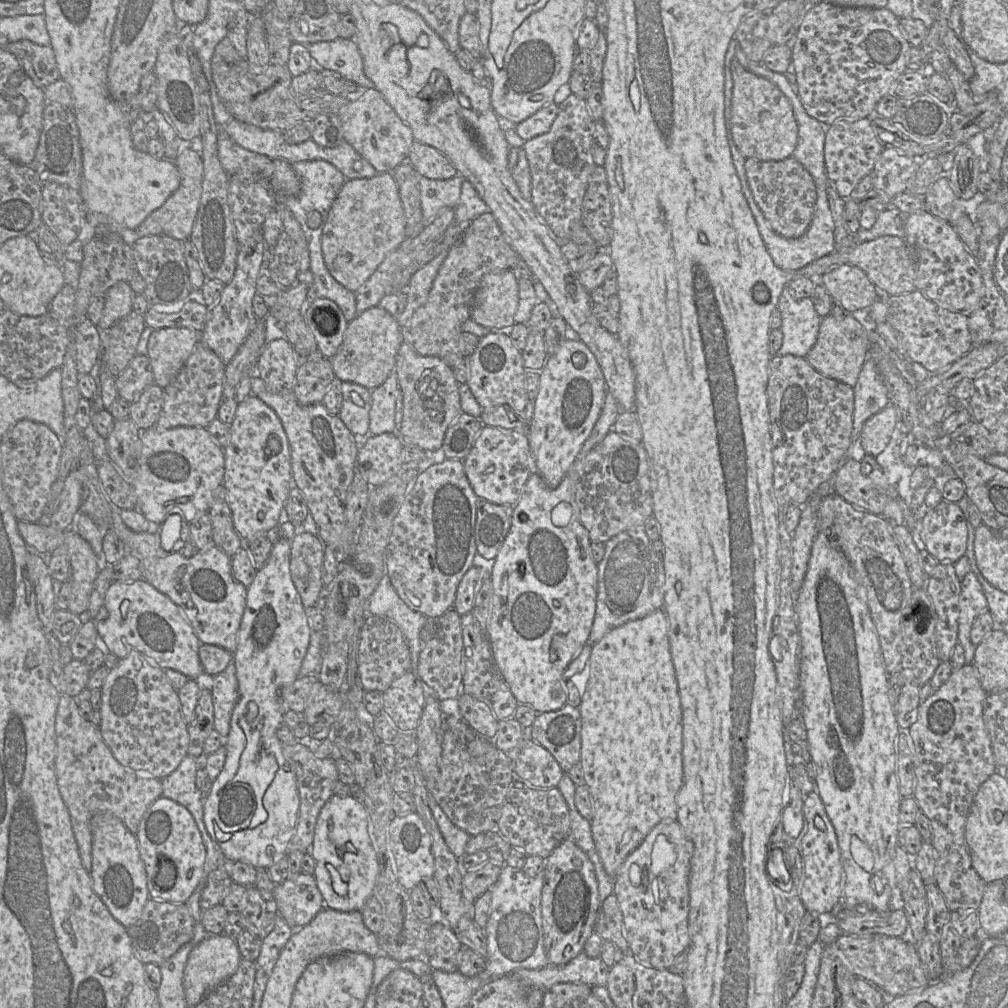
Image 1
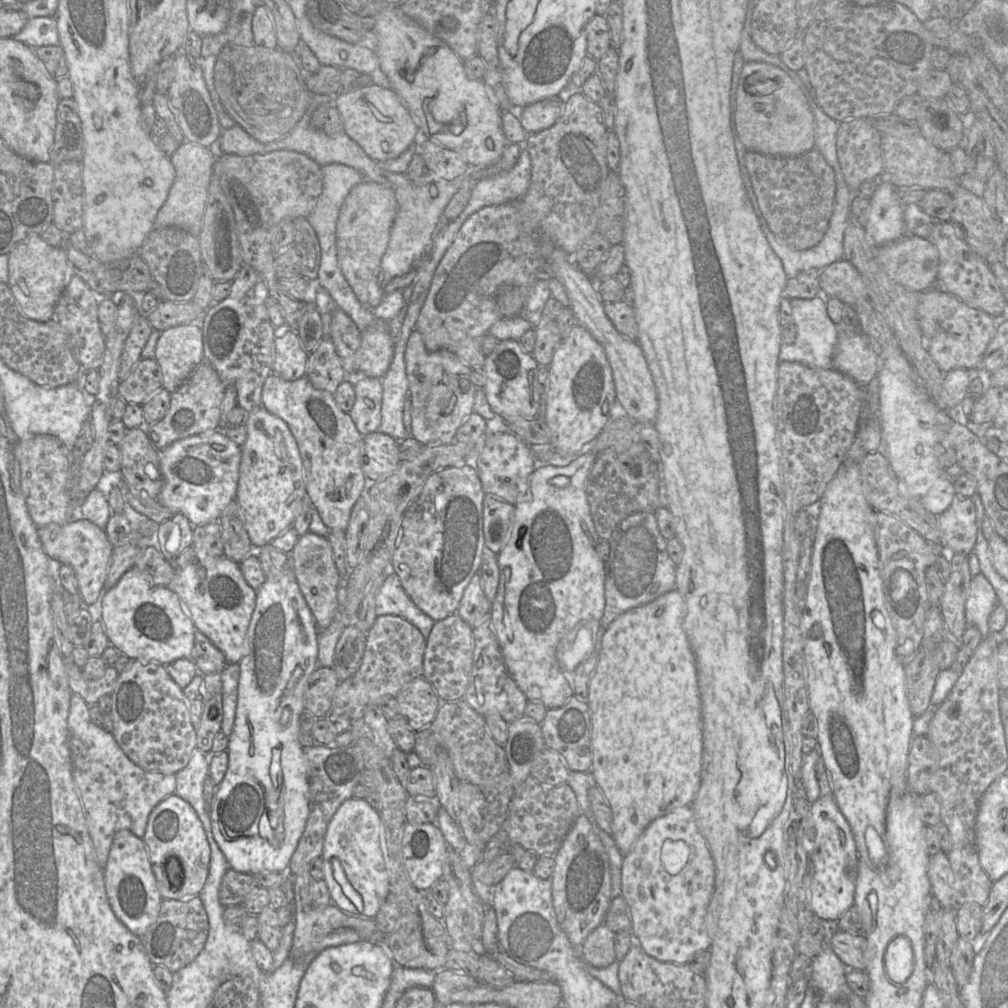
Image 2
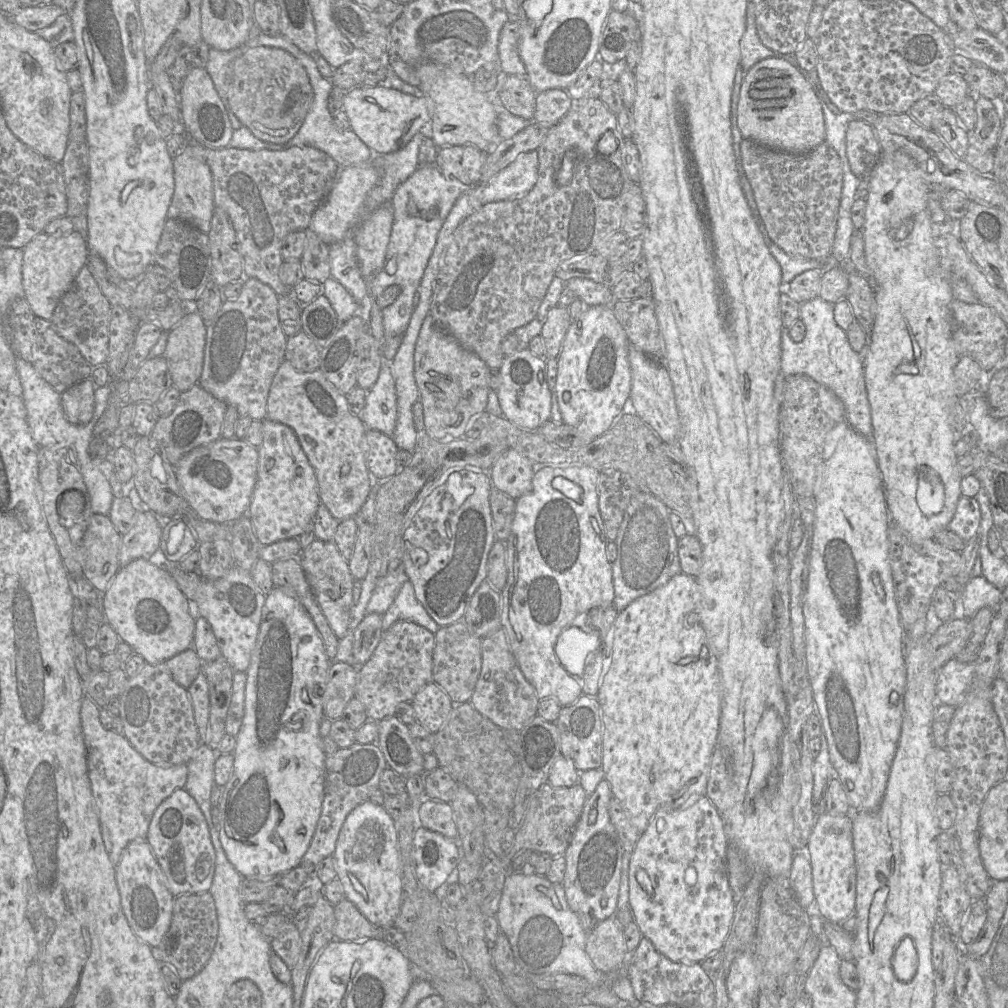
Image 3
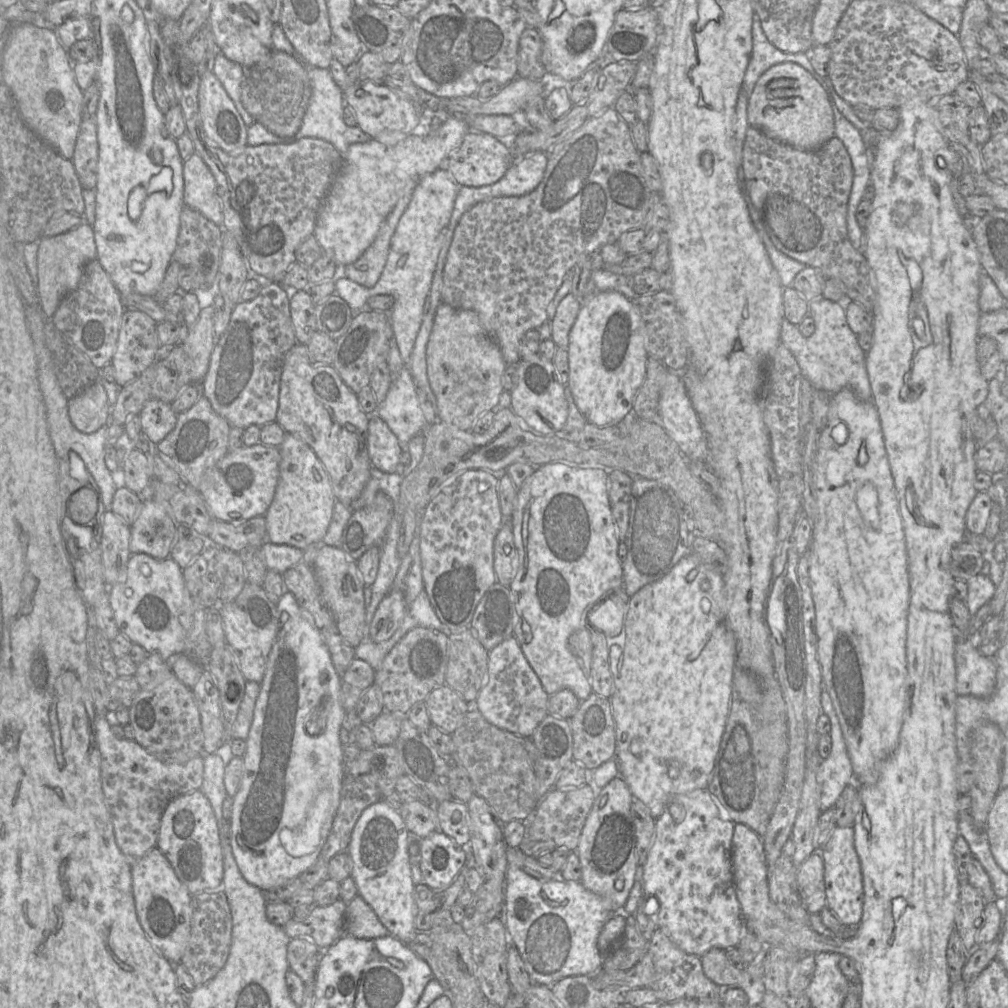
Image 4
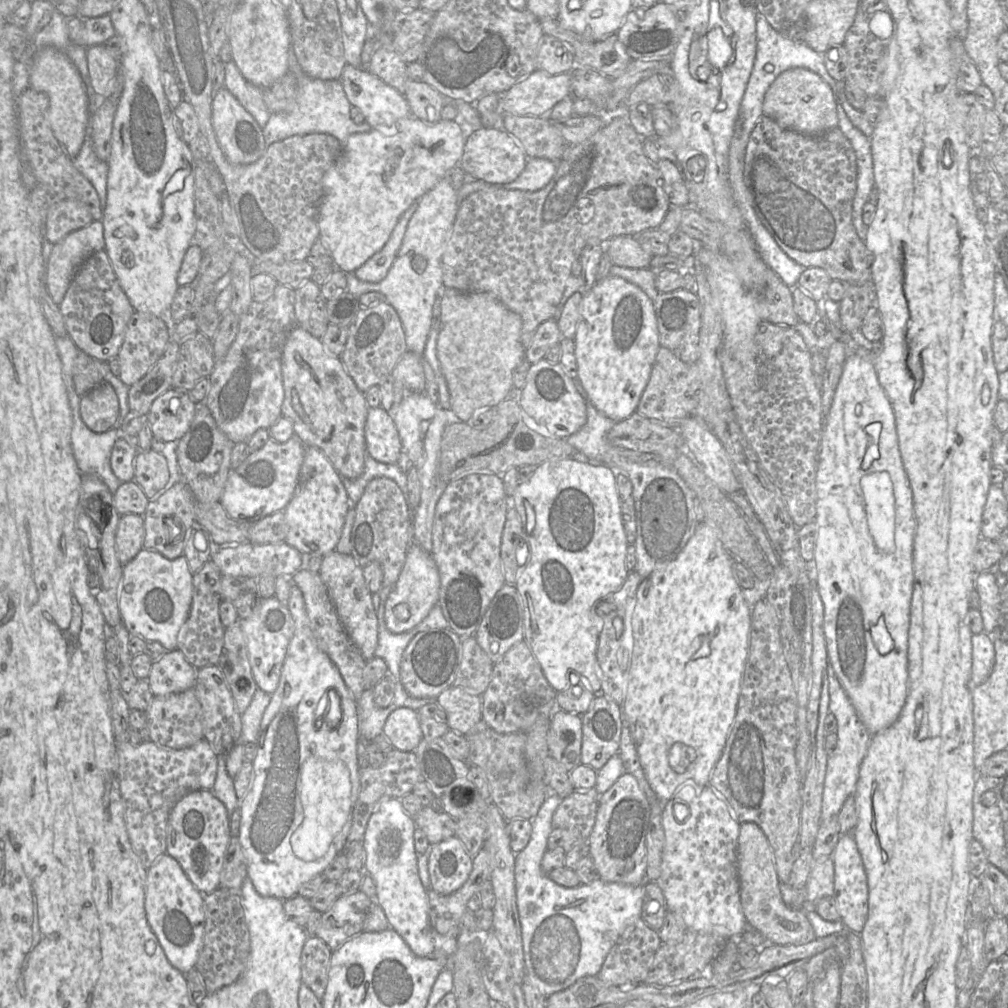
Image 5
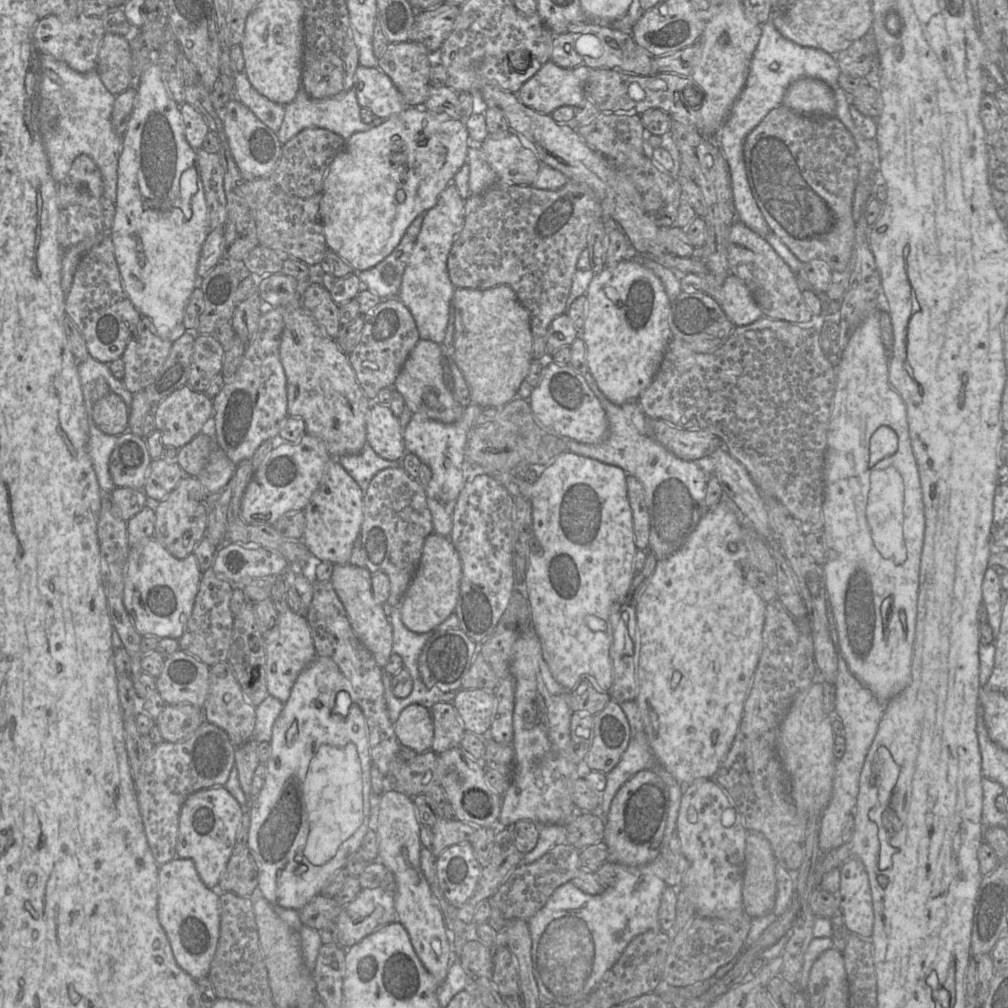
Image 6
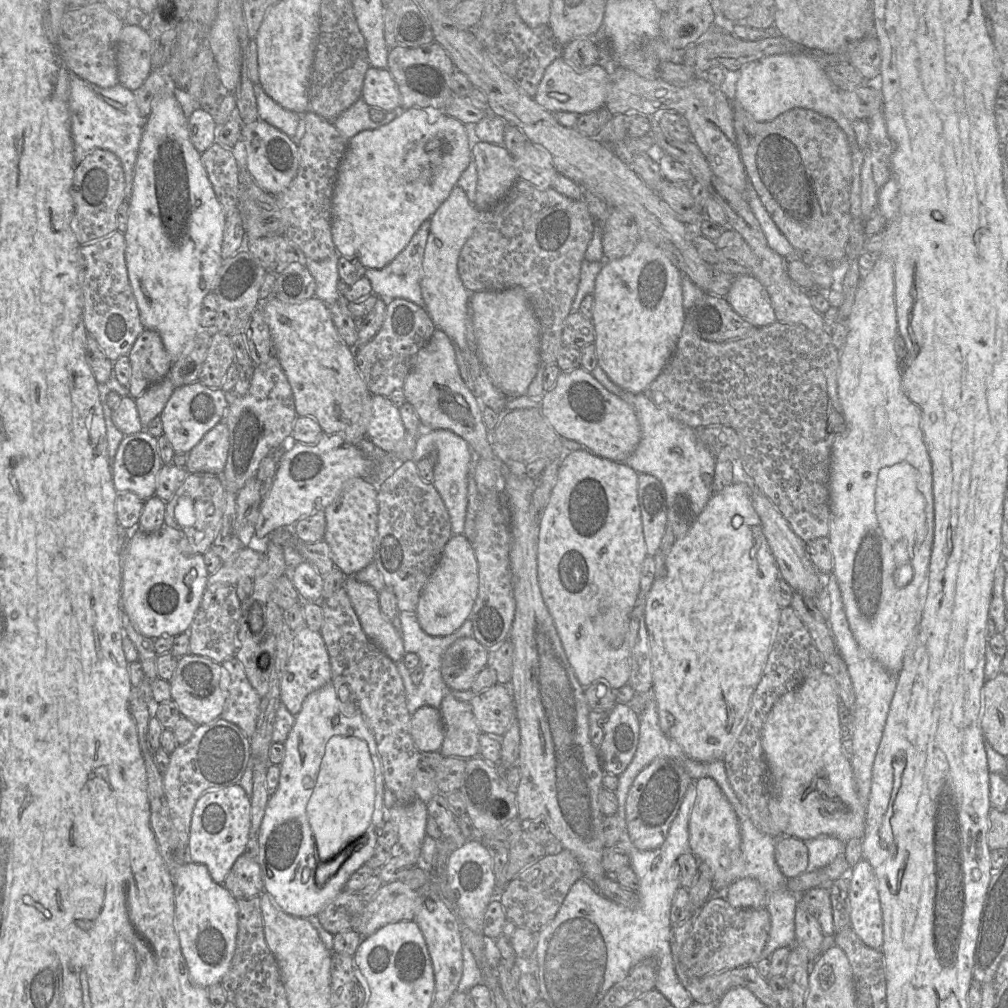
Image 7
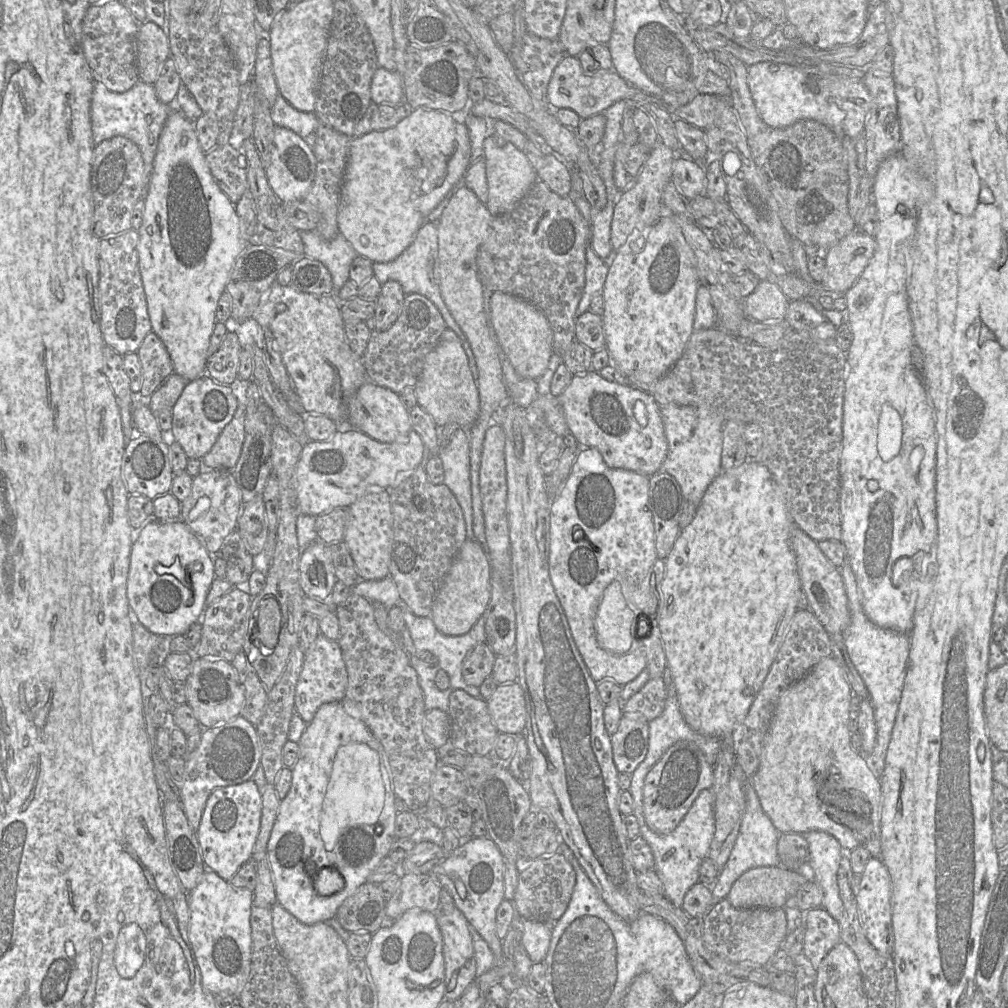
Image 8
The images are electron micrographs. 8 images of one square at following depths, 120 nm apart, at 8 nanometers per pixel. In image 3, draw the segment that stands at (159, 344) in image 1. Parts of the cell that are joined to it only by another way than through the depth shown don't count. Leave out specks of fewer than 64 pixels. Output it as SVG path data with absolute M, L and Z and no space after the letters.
M195 311L187 313L180 323L170 329L164 356L172 376L173 386L181 392L199 383L203 370L206 342L206 326L201 315Z

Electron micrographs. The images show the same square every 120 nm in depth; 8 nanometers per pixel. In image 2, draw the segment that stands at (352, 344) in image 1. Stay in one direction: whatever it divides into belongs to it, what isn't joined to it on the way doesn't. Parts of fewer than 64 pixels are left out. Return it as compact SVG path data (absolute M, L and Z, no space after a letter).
M376 321L362 332L360 347L356 353L355 370L369 378L382 379L387 374L395 352L387 324Z

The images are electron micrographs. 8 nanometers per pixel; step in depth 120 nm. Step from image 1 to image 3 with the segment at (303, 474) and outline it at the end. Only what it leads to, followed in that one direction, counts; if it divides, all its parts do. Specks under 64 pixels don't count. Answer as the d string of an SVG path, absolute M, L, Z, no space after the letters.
M284 360L267 399L267 418L289 426L314 469L321 503L337 520L356 517L371 492L366 465L366 427L350 410L345 395L319 370L299 372Z

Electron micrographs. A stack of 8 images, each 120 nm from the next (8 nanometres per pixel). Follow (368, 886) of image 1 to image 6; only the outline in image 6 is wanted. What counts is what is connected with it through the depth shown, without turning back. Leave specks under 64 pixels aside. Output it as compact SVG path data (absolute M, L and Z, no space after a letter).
M395 790L381 795L376 830L379 846L378 860L393 874L396 881L394 903L397 921L407 930L416 955L440 985L446 979L449 968L457 960L457 956L448 939L444 916L434 904L431 887L421 869L421 824L417 819L412 798Z

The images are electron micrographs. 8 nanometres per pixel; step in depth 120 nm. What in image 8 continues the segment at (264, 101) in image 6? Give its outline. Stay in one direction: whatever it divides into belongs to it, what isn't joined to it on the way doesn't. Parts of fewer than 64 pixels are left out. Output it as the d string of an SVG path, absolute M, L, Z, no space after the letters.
M280 95L277 96L270 113L276 126L287 128L302 138L315 133L320 122L314 112L299 111Z

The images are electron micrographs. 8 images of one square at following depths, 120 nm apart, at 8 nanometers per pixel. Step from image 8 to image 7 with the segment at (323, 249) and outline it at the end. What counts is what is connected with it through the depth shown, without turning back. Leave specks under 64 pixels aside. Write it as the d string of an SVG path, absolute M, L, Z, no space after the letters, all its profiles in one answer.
M334 253L325 260L306 260L306 267L316 282L315 297L327 305L337 303L339 300L337 289L339 281L337 268L339 256L338 253Z

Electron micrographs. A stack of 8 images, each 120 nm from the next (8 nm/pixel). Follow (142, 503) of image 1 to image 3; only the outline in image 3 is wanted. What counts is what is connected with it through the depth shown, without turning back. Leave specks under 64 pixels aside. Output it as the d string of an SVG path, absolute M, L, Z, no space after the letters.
M219 438L187 453L175 467L183 496L204 520L231 523L247 515L257 481L258 449L243 440Z

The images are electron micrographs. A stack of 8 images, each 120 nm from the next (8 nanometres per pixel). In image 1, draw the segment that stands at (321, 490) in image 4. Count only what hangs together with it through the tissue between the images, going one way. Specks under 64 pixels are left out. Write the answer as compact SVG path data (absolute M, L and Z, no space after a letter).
M255 395L238 403L230 433L230 443L223 448L223 487L234 528L243 541L249 541L256 534L278 529L290 489L297 486L292 477L290 445L275 411Z

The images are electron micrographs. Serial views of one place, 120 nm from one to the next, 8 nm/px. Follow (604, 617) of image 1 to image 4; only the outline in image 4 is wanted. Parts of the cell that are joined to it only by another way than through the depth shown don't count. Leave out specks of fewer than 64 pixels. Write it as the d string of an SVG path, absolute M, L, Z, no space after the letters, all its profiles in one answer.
M640 476L632 477L630 494L630 519L625 538L627 555L623 561L623 587L631 598L642 587L661 579L666 575L686 554L690 552L691 532L688 531L684 520L683 503L674 491L667 485L656 480L645 479Z

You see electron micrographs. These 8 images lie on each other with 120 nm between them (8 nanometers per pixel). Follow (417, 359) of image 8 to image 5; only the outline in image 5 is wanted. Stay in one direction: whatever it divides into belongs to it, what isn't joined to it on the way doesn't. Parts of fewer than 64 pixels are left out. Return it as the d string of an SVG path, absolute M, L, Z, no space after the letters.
M384 302L359 311L355 321L349 325L349 336L345 350L338 357L340 357L357 388L365 393L372 386L382 384L392 375L394 368L406 351L408 349L402 322L395 309L389 303Z

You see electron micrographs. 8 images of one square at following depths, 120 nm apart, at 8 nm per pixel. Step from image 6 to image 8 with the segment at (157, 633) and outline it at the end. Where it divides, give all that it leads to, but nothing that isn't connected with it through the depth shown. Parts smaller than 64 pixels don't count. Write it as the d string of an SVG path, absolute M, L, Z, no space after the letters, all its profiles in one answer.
M153 519L146 523L132 544L126 593L129 607L137 620L150 632L162 636L182 636L189 627L201 621L205 600L215 578L214 553L209 553L197 537L179 519Z

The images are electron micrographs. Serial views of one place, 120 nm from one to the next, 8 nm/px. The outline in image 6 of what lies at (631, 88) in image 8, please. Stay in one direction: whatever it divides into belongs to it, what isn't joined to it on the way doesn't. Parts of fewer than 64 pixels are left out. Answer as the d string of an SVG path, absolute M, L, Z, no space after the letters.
M548 61L516 93L527 107L552 114L562 106L577 107L586 98L584 85L590 68L585 64L562 68Z

